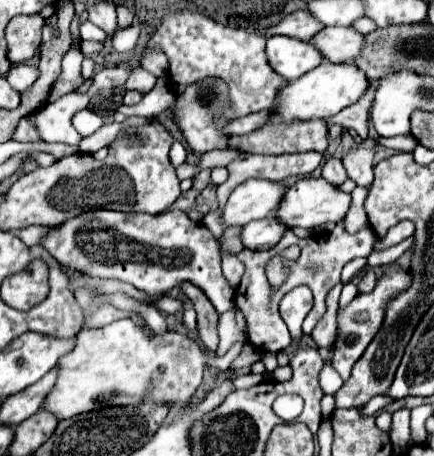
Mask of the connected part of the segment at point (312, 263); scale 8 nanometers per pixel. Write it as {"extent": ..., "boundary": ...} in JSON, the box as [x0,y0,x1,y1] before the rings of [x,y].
{"extent":[281,223,373,333],"boundary":[[[337,223],[337,227],[331,231],[331,233],[323,233],[323,235],[313,235],[313,237],[307,237],[307,239],[299,239],[293,235],[293,231],[287,231],[281,239],[281,249],[289,247],[289,245],[299,245],[301,247],[301,257],[291,263],[291,271],[297,273],[297,285],[307,285],[313,295],[315,295],[315,301],[313,301],[313,309],[307,313],[305,321],[303,321],[303,333],[311,333],[311,329],[317,325],[317,321],[321,319],[321,315],[325,313],[325,295],[329,293],[329,289],[333,285],[337,285],[341,281],[341,269],[357,259],[357,257],[369,257],[371,251],[373,251],[373,233],[371,229],[363,229],[355,235],[349,235],[345,229],[343,229],[343,223]]]}

